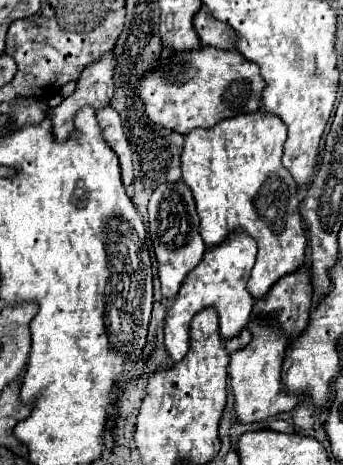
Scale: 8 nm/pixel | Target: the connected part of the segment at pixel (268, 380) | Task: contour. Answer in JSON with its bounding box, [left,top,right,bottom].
[229,317,299,423]

